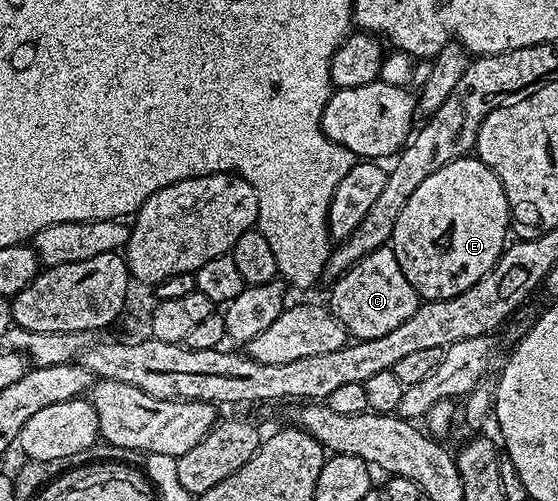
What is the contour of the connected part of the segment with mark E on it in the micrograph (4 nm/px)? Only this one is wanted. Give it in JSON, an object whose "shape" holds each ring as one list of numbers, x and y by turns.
{"shape":[[465,158,442,166,442,170,434,170,434,174,410,194,410,202,406,202,402,214,398,214,390,247,398,258,398,266,402,266,402,274,406,274,406,282,414,286,421,301,445,300,462,294,462,290,470,290,478,278,485,276,504,253,509,236,508,199,502,182,479,158]]}

